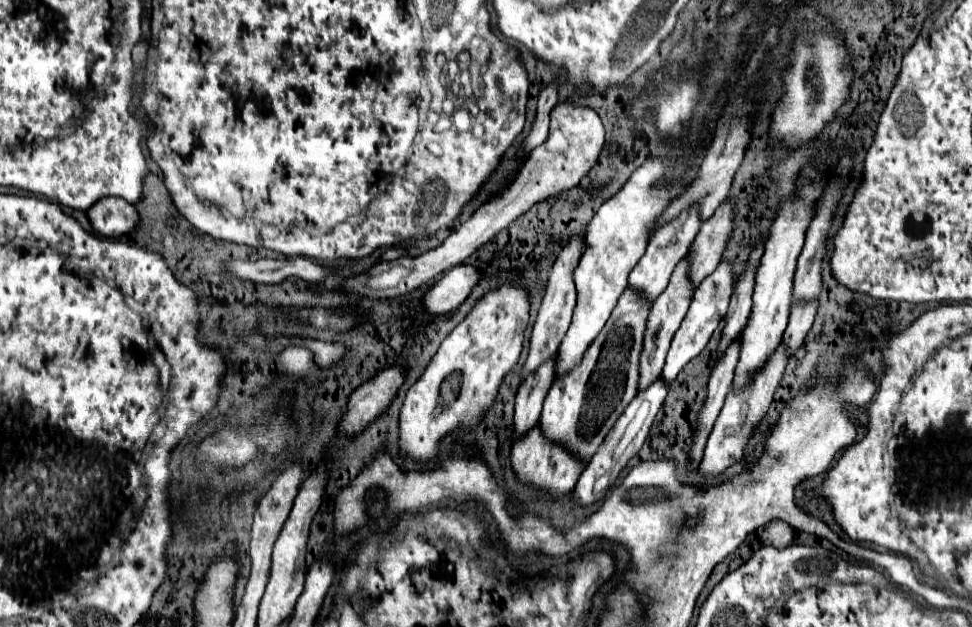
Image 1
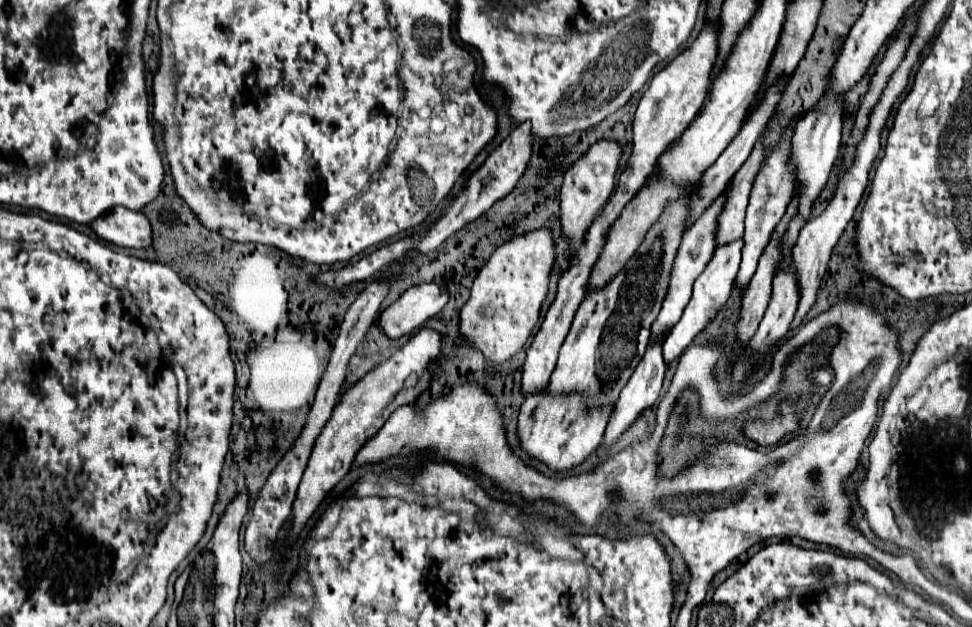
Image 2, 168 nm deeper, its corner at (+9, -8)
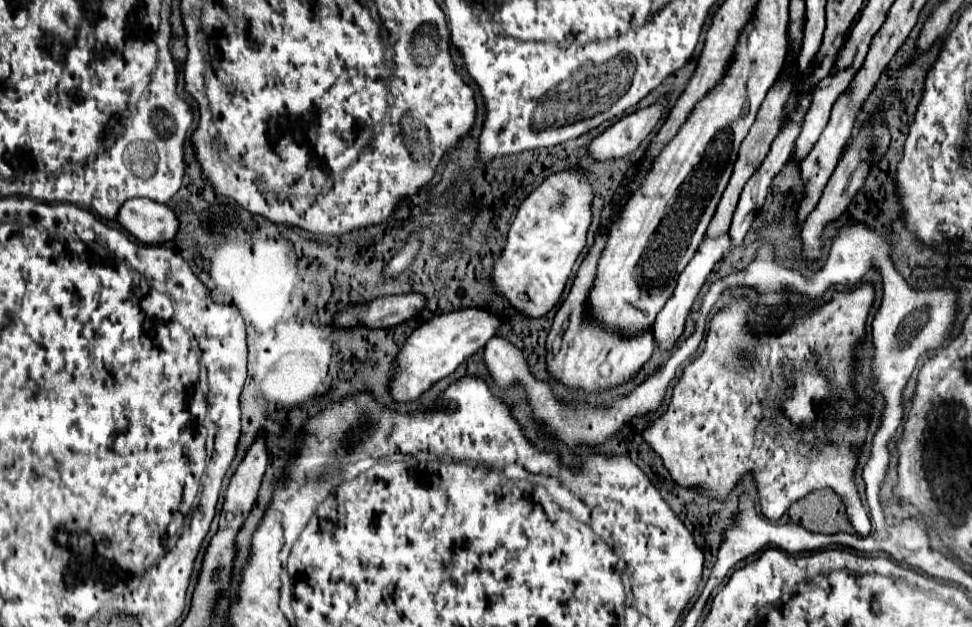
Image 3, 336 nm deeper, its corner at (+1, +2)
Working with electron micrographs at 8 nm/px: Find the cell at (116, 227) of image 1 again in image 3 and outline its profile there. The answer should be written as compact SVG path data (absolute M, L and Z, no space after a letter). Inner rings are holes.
M131 199L127 201L117 221L133 237L143 243L165 243L171 241L179 229L179 219L167 205L159 205L151 199Z

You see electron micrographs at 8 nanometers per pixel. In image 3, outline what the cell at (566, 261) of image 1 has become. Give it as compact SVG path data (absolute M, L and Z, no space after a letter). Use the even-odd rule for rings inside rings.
M659 97L651 107L639 109L621 117L603 135L591 141L589 153L597 161L607 161L607 159L627 157L629 153L637 151L641 141L653 131L653 127L661 119L661 113L667 105L669 105L669 99Z

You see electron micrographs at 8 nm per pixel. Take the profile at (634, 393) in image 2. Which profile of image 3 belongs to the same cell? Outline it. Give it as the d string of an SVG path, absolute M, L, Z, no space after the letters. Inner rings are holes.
M723 233L719 237L703 237L703 243L699 245L699 251L695 251L691 263L687 263L687 267L683 269L683 275L679 275L679 283L673 291L673 295L667 299L665 307L659 311L655 323L653 323L653 331L655 331L655 345L661 349L661 351L671 351L675 345L677 345L677 339L681 337L683 333L683 325L685 325L685 317L699 293L699 289L703 287L707 275L713 271L715 263L729 251L731 247L731 239L729 239L729 233Z

